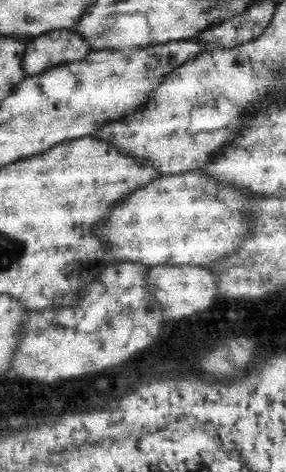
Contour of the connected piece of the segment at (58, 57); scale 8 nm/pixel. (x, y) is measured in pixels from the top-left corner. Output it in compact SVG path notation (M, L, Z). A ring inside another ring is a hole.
M55 29L34 37L23 52L23 72L32 77L54 66L83 60L91 51L89 42L73 29Z

